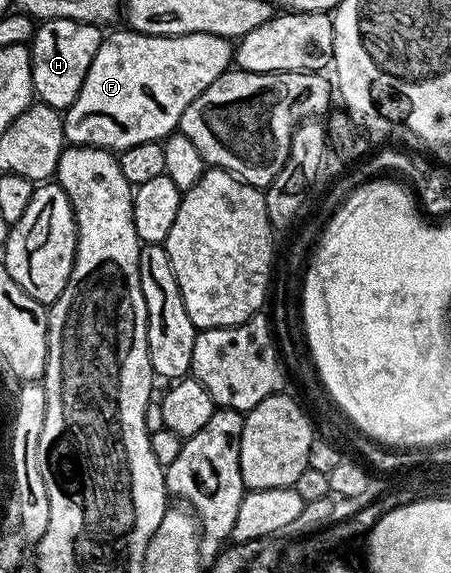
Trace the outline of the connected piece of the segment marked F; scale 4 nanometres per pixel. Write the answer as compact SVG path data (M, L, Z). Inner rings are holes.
M129 28L121 29L103 37L76 100L64 111L64 132L71 146L99 146L101 150L121 152L136 144L165 139L167 134L178 130L184 108L188 108L208 84L231 69L234 62L235 43L224 36L212 36L208 32L137 34Z

